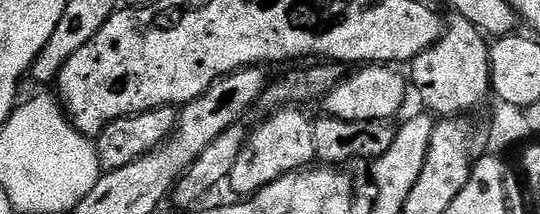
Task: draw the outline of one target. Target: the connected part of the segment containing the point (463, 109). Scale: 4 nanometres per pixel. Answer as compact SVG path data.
M454 16L443 29L442 39L415 56L408 66L408 78L418 89L427 111L436 116L466 116L486 97L491 97L490 47L487 35L468 20Z

